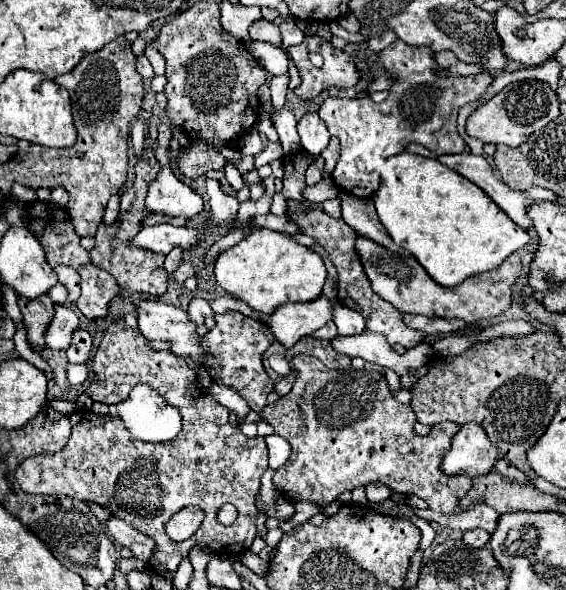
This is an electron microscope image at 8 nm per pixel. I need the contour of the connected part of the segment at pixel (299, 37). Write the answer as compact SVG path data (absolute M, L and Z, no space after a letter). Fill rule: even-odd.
M293 21L283 23L280 26L282 32L282 51L288 56L287 48L291 45L300 44L304 39L304 34Z

